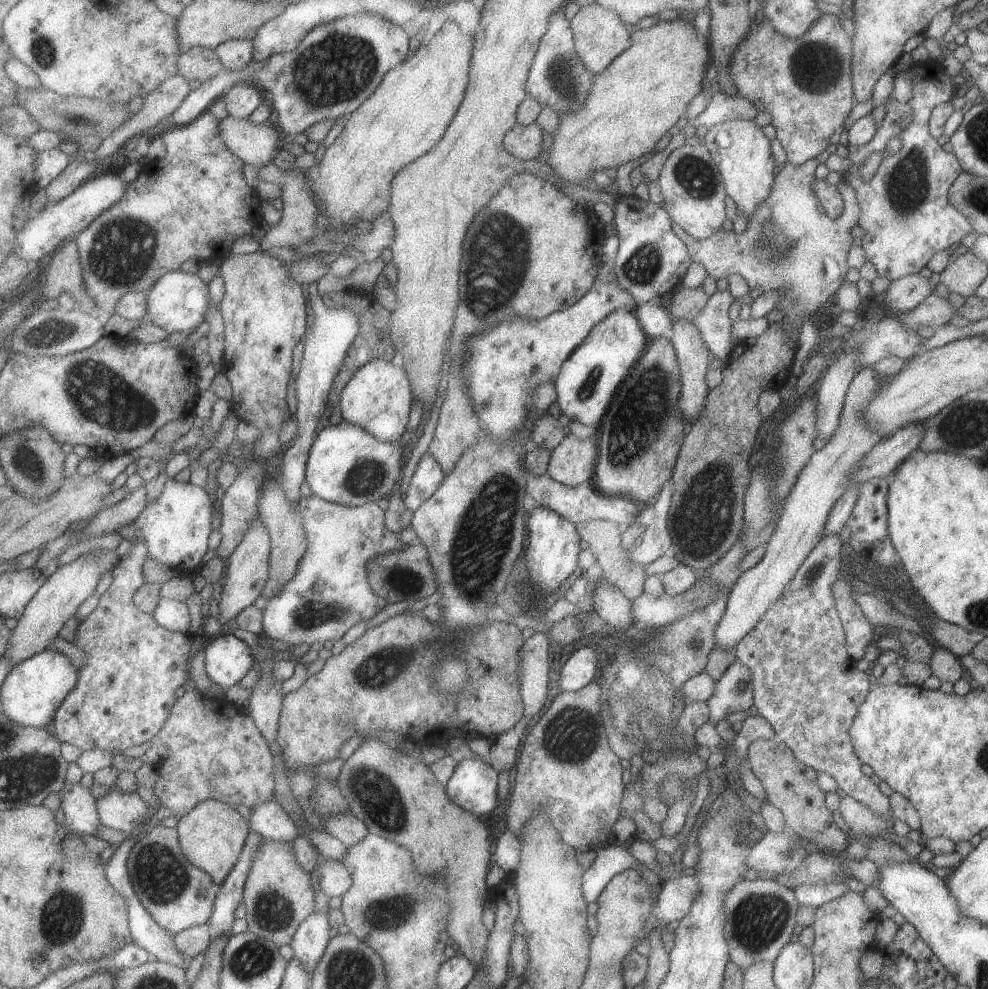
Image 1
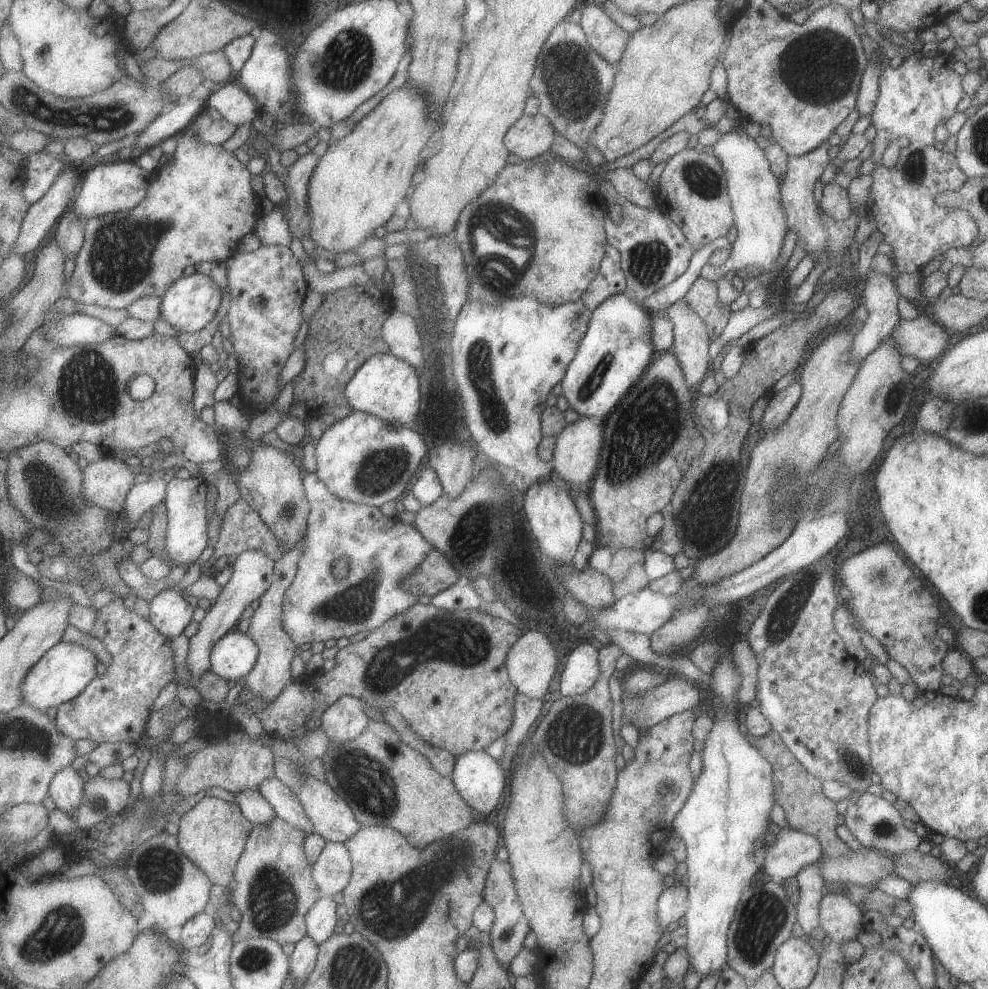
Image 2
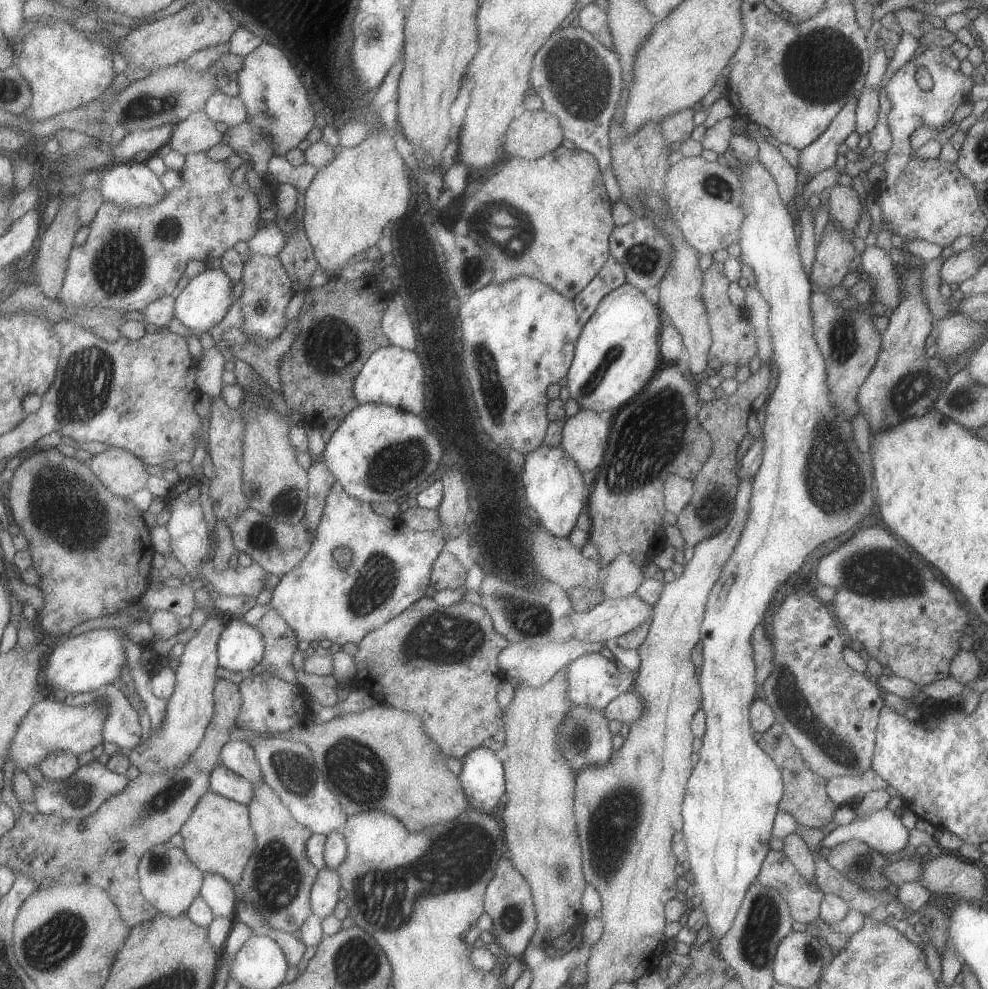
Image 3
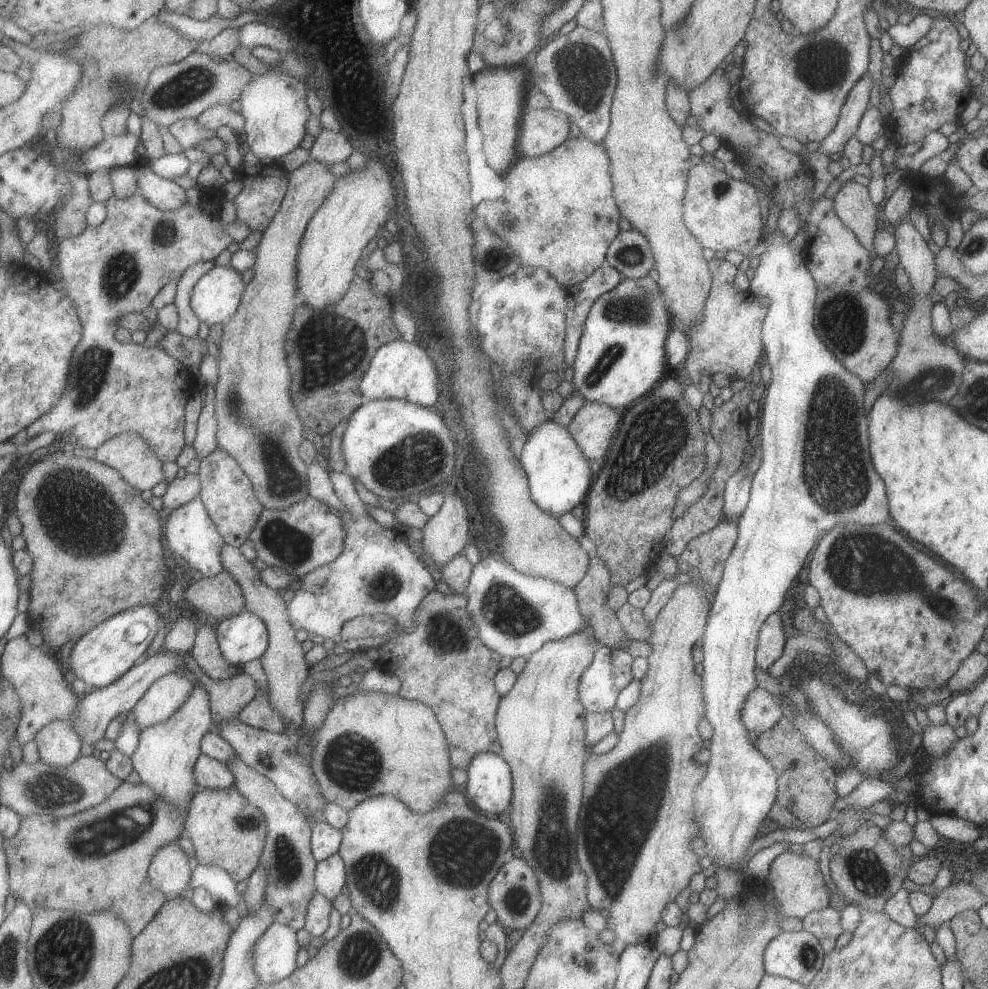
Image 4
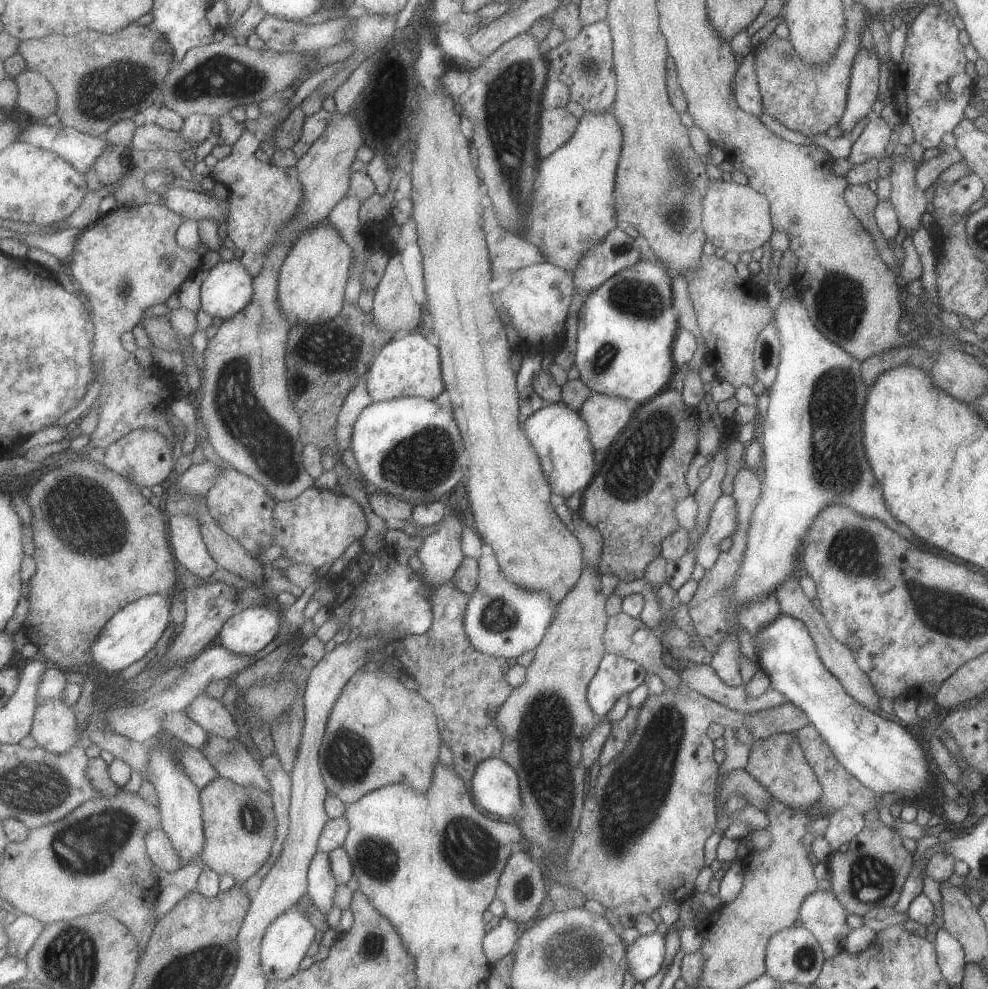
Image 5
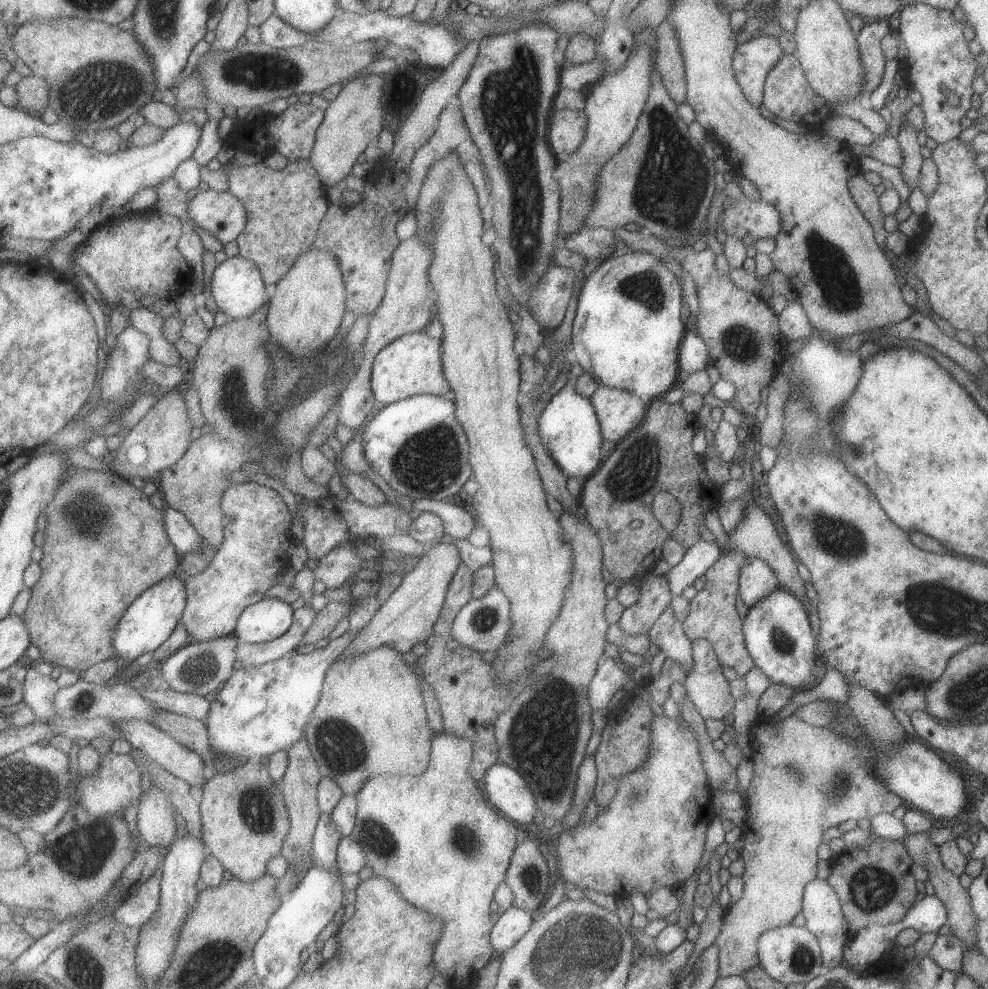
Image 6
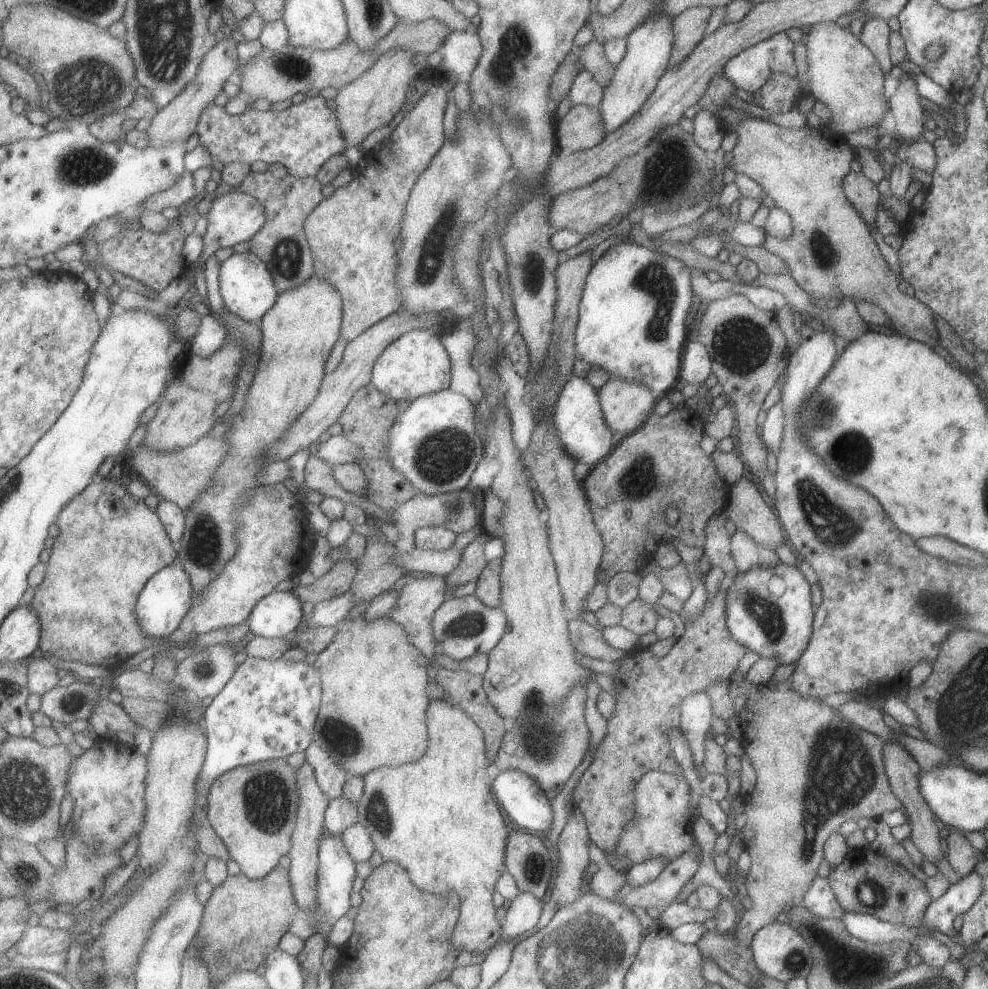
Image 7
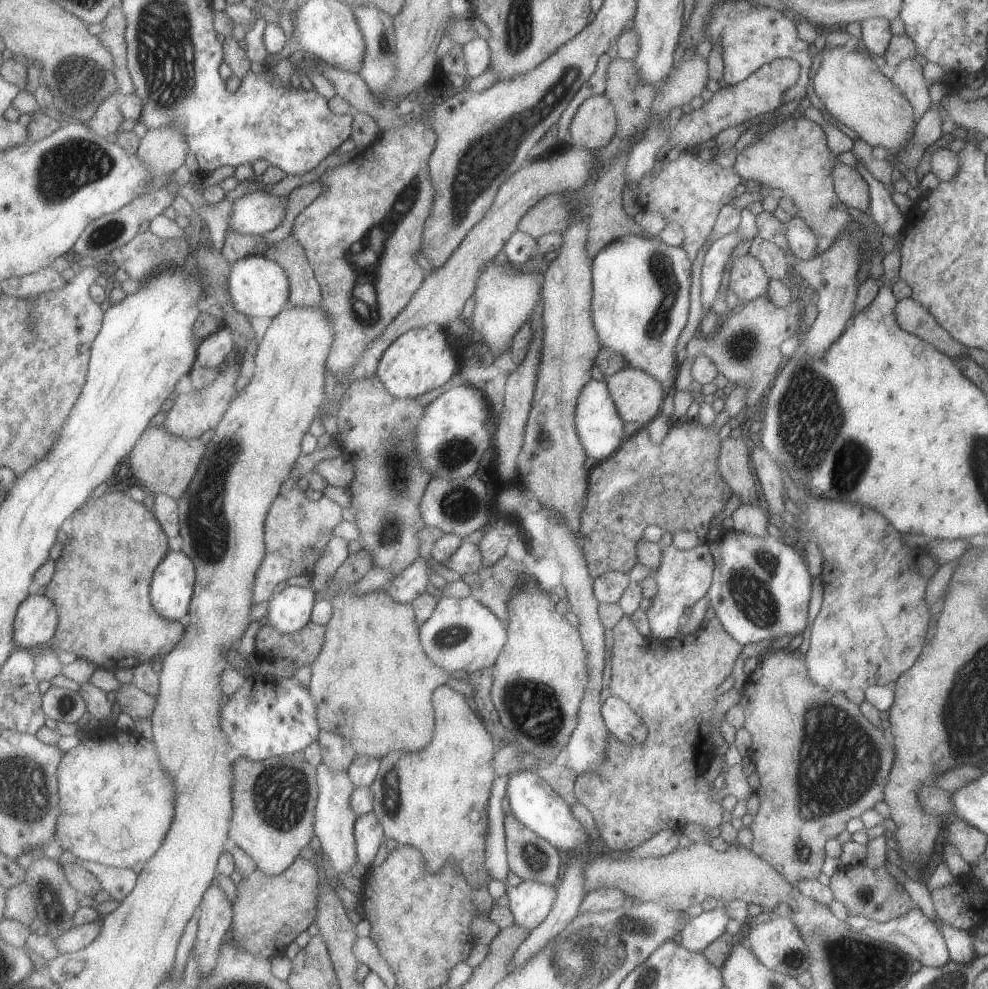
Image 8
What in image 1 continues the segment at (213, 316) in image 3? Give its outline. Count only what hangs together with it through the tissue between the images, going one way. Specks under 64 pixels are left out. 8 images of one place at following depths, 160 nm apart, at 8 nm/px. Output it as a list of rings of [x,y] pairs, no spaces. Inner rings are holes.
[[[183,271],[168,272],[157,281],[157,284],[148,293],[148,316],[146,320],[153,321],[163,327],[168,333],[191,333],[206,321],[210,309],[211,296],[209,286],[203,282],[197,273]]]

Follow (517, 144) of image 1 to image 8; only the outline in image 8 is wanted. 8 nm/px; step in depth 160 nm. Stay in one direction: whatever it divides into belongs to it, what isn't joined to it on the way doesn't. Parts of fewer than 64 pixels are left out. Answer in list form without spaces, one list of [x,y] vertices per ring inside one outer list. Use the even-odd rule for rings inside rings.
[[[604,94],[586,98],[575,111],[569,130],[572,148],[594,151],[604,147],[616,131],[613,105]]]

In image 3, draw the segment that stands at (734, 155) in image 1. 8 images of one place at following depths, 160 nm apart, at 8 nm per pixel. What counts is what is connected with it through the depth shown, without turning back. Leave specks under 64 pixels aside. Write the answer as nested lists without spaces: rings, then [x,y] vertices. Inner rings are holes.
[[[727,150],[724,152],[729,168],[731,170],[739,169],[740,174],[737,175],[740,180],[742,188],[742,201],[740,207],[744,212],[744,219],[740,228],[740,239],[738,246],[740,247],[740,255],[742,259],[741,264],[746,263],[752,268],[752,273],[755,278],[754,288],[759,291],[763,300],[768,304],[768,329],[772,346],[772,362],[777,368],[777,379],[772,394],[766,400],[764,406],[765,420],[762,424],[762,457],[759,468],[752,478],[752,491],[748,502],[747,516],[744,522],[743,530],[741,531],[739,540],[733,547],[731,554],[726,563],[723,563],[721,572],[717,580],[713,583],[709,591],[707,602],[705,603],[704,615],[701,619],[699,638],[702,648],[702,663],[699,668],[698,685],[700,688],[700,709],[703,710],[706,716],[705,732],[701,737],[702,745],[698,750],[698,761],[694,765],[693,772],[691,772],[688,781],[686,782],[685,794],[682,800],[681,816],[682,816],[682,835],[684,836],[684,844],[686,845],[687,860],[685,866],[687,870],[693,875],[695,882],[695,893],[701,894],[701,906],[703,907],[705,918],[709,930],[710,938],[720,938],[725,934],[735,918],[737,909],[741,904],[742,898],[745,896],[747,887],[752,883],[761,879],[761,863],[769,851],[769,839],[772,837],[771,829],[774,821],[774,816],[777,814],[778,804],[783,796],[783,783],[780,770],[777,765],[759,748],[759,745],[751,735],[752,729],[750,728],[749,707],[752,700],[758,694],[758,688],[755,682],[755,663],[753,649],[750,643],[753,629],[756,624],[762,620],[775,590],[781,586],[782,583],[795,574],[799,570],[799,566],[808,561],[807,557],[811,556],[811,550],[817,548],[819,544],[825,540],[831,540],[835,536],[839,536],[841,532],[849,530],[851,527],[855,528],[861,524],[861,520],[865,516],[869,516],[873,503],[876,502],[876,490],[874,489],[874,478],[872,475],[873,467],[870,459],[870,454],[863,454],[855,444],[853,438],[853,425],[852,419],[846,417],[843,411],[836,409],[832,400],[830,399],[830,388],[826,381],[826,368],[825,363],[816,345],[815,339],[812,335],[812,312],[810,296],[812,293],[812,284],[808,274],[804,271],[800,252],[798,249],[798,241],[795,238],[795,230],[793,230],[793,218],[791,218],[790,208],[785,206],[784,202],[779,198],[777,185],[769,171],[758,161],[747,163],[744,167],[739,167],[736,158],[732,152]]]

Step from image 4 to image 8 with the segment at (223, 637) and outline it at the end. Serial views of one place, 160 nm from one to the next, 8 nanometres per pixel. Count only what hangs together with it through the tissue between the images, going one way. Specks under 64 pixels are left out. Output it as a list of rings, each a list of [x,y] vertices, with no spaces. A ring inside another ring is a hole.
[[[309,584],[307,587],[287,586],[280,593],[273,595],[271,600],[270,611],[267,620],[274,629],[282,633],[294,633],[305,628],[306,624],[311,622],[313,606],[319,600],[318,592]]]

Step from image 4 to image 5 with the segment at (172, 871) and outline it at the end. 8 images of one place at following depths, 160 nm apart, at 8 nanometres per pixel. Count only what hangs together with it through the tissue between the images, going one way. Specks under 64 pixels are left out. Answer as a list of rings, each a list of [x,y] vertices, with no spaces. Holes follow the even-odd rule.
[[[162,826],[152,828],[147,836],[147,845],[152,861],[157,867],[166,871],[176,871],[181,868],[180,854]]]

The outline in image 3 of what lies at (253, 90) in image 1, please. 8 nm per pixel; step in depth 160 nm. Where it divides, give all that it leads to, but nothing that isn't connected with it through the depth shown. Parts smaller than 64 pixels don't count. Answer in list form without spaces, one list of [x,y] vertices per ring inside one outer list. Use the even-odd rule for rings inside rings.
[[[221,91],[208,100],[205,110],[214,122],[224,122],[229,128],[239,126],[249,118],[248,106],[239,95],[231,97]]]

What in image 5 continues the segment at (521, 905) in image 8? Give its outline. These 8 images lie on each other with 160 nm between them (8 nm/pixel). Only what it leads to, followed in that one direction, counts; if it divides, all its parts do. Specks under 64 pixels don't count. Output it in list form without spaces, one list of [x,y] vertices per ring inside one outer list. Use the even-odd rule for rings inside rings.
[[[505,915],[500,919],[499,925],[488,932],[484,938],[484,949],[491,965],[515,951],[516,940],[520,938],[521,930],[522,927]]]

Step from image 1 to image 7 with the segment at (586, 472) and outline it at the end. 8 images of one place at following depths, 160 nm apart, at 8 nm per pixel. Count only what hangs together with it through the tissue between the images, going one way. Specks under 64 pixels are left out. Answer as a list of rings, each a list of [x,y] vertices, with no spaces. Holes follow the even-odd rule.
[[[610,376],[598,388],[605,424],[613,434],[638,429],[653,414],[657,400],[644,384]]]

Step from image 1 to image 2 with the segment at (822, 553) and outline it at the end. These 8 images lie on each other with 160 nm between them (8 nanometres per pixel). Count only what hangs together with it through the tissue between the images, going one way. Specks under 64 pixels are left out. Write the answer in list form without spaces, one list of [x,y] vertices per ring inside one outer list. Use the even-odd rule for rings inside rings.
[[[822,559],[815,560],[807,566],[799,568],[789,580],[781,582],[767,598],[765,598],[765,604],[761,608],[757,618],[751,622],[747,634],[743,636],[745,642],[749,644],[753,656],[757,662],[757,681],[756,681],[756,696],[754,703],[759,708],[759,712],[767,722],[769,722],[770,728],[774,731],[781,741],[785,744],[785,747],[793,754],[793,757],[801,764],[802,768],[805,768],[806,772],[809,772],[811,776],[819,778],[822,782],[831,780],[845,784],[852,792],[862,794],[870,786],[870,776],[873,773],[869,762],[869,748],[867,744],[867,718],[869,718],[869,708],[877,696],[875,694],[875,680],[869,674],[869,671],[862,669],[861,664],[853,659],[845,649],[845,644],[841,640],[841,636],[837,634],[834,628],[833,612],[838,606],[841,600],[838,596],[837,590],[838,584],[835,582],[834,573],[829,568],[825,561]]]

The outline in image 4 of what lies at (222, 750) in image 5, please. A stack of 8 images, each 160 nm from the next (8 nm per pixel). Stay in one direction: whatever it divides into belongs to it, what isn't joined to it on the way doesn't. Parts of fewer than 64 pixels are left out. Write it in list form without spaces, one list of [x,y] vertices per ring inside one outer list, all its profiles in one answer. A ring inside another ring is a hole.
[[[233,755],[228,767],[235,775],[236,787],[265,813],[268,822],[268,839],[261,863],[269,867],[270,883],[266,898],[274,908],[276,922],[301,930],[308,919],[310,902],[318,890],[316,885],[318,860],[312,851],[312,824],[309,824],[306,814],[279,790],[275,782],[251,768],[239,755]]]

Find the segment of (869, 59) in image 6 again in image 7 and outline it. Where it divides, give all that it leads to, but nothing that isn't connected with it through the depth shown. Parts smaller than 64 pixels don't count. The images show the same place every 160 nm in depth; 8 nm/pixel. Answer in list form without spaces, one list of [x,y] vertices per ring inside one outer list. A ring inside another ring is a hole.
[[[872,17],[863,23],[859,40],[873,53],[884,78],[892,67],[888,49],[888,36],[890,33],[886,19]]]

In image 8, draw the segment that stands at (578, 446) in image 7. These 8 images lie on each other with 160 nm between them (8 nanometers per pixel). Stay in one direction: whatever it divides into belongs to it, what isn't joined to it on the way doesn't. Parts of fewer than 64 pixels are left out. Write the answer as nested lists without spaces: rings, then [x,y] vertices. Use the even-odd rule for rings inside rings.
[[[589,379],[583,385],[576,400],[574,423],[586,455],[593,458],[595,463],[613,454],[621,446],[623,440],[627,438],[623,431],[624,422],[620,419],[611,400],[606,381]]]

